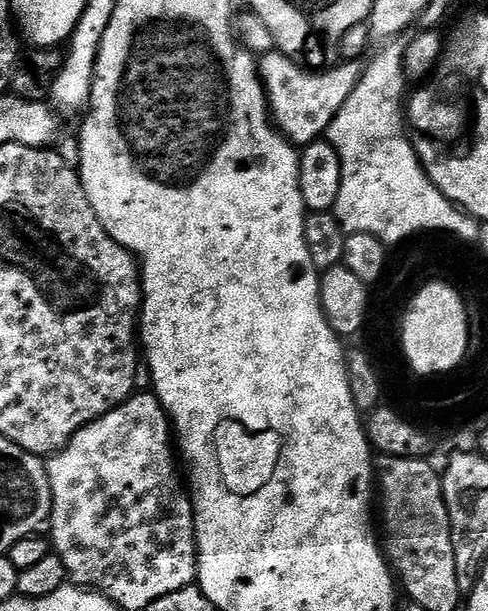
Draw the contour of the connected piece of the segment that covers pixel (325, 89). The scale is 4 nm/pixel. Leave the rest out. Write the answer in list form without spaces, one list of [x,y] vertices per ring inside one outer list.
[[[278,49],[270,50],[261,59],[261,78],[267,88],[269,109],[284,134],[297,145],[314,143],[331,127],[331,122],[349,101],[355,86],[359,84],[361,67],[355,61],[340,62],[338,67],[312,73],[298,66]]]

